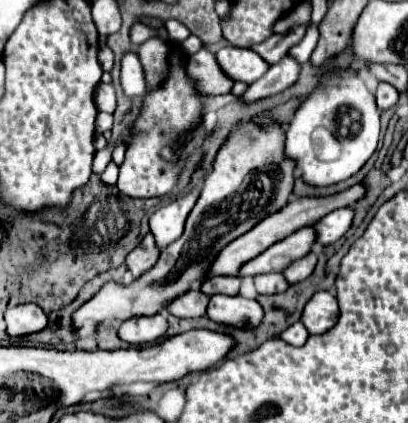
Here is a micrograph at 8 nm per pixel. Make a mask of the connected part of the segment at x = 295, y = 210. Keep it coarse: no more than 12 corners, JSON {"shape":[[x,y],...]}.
{"shape":[[365,184],[327,198],[297,198],[219,252],[209,276],[237,276],[265,248],[355,206]]}

